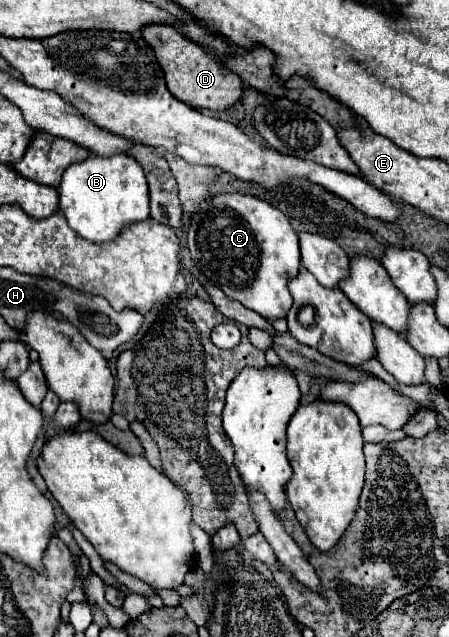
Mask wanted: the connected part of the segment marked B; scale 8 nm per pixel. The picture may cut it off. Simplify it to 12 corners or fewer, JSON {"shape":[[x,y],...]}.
{"shape":[[89,155],[63,173],[59,211],[93,243],[149,217],[131,155]]}

